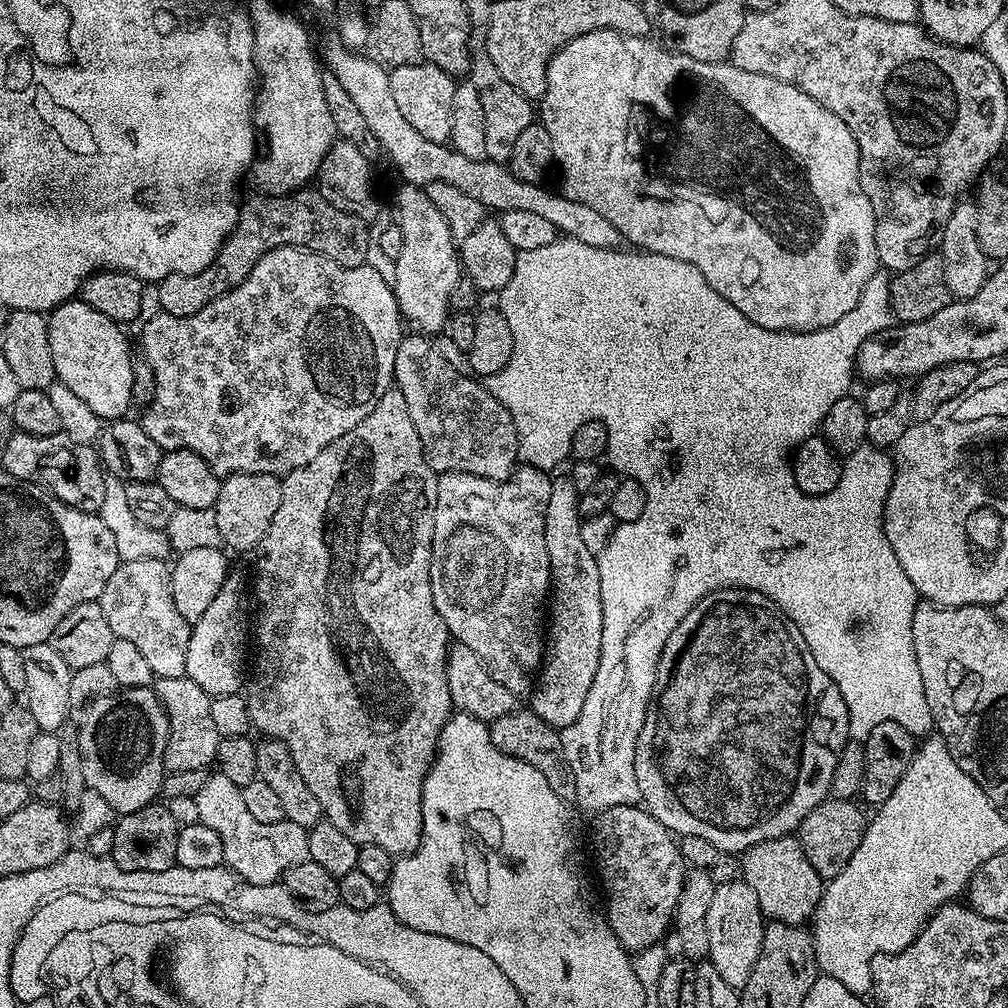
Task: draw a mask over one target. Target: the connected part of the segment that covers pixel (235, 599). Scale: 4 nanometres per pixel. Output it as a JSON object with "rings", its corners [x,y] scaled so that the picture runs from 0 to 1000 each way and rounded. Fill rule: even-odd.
{"rings":[[[227,569],[212,597],[190,619],[188,642],[185,645],[185,671],[196,677],[209,691],[238,687],[244,675],[242,646],[248,643],[248,619],[242,616],[242,591],[238,588],[241,583],[241,573]]]}

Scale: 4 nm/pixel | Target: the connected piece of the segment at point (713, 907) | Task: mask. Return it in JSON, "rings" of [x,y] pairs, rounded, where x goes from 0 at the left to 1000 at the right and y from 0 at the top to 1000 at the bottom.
{"rings":[[[738,872],[710,879],[708,892],[700,903],[700,923],[704,926],[702,952],[726,980],[733,982],[740,978],[748,954],[754,949],[759,916],[760,910],[752,899],[752,887],[748,887]]]}

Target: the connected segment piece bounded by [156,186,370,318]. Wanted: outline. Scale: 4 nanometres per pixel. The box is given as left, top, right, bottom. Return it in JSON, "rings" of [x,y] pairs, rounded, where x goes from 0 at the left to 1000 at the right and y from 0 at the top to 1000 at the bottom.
{"rings":[[[303,185],[282,194],[253,192],[237,203],[238,215],[232,228],[222,237],[212,260],[196,272],[169,272],[155,282],[159,309],[164,313],[185,315],[196,312],[200,304],[212,300],[220,292],[234,286],[248,272],[248,268],[261,254],[273,246],[304,246],[308,250],[320,250],[339,264],[350,266],[362,261],[367,241],[366,223],[343,208],[335,208],[319,196],[319,192]]]}

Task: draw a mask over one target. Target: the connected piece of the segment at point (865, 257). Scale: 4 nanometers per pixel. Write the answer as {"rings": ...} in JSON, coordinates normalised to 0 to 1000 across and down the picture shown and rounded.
{"rings":[[[602,28],[601,30],[589,30],[585,34],[577,34],[566,40],[565,43],[558,45],[548,55],[548,60],[544,63],[542,89],[534,100],[534,119],[535,122],[540,124],[542,133],[546,133],[546,141],[550,145],[548,157],[554,164],[554,171],[556,167],[557,177],[560,178],[560,184],[558,184],[560,193],[569,200],[577,200],[577,204],[586,204],[587,207],[593,208],[593,212],[598,212],[615,229],[616,235],[622,241],[623,238],[627,241],[624,243],[641,250],[661,252],[665,256],[685,260],[685,264],[692,264],[692,268],[696,268],[696,276],[700,276],[700,280],[704,280],[704,284],[708,284],[708,288],[712,288],[712,292],[716,292],[716,296],[720,296],[720,300],[724,300],[724,304],[732,304],[732,308],[736,308],[736,312],[740,312],[740,315],[744,315],[744,319],[748,319],[760,327],[807,329],[810,325],[822,325],[827,319],[831,319],[831,315],[835,315],[835,312],[843,312],[843,308],[847,308],[859,280],[863,280],[863,276],[874,265],[871,256],[871,244],[869,243],[869,213],[863,204],[863,196],[859,196],[859,188],[853,180],[851,141],[847,137],[847,133],[843,133],[843,125],[839,125],[839,121],[835,121],[835,117],[831,117],[831,113],[823,113],[823,109],[819,109],[819,105],[815,105],[808,97],[804,97],[804,93],[792,89],[792,85],[781,83],[760,73],[744,73],[744,69],[736,69],[725,62],[717,63],[692,62],[688,58],[670,51],[643,36],[622,36]]]}

